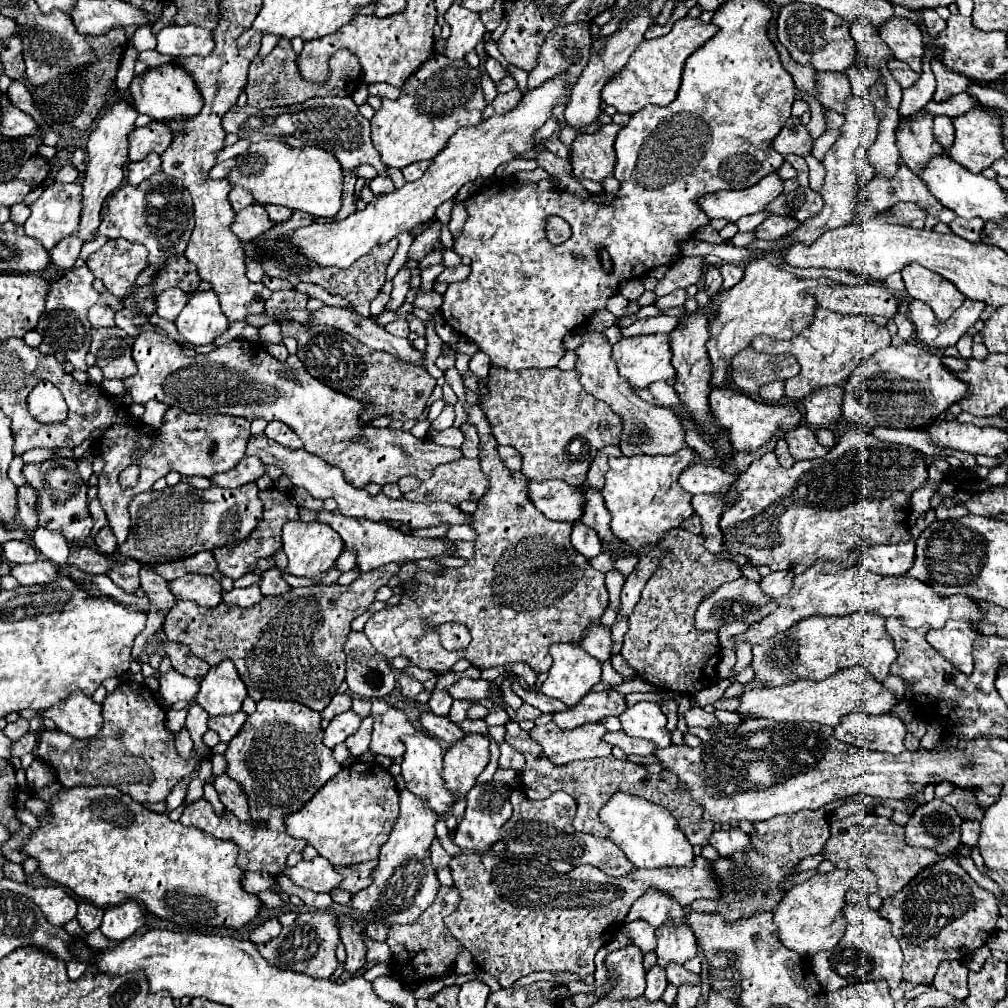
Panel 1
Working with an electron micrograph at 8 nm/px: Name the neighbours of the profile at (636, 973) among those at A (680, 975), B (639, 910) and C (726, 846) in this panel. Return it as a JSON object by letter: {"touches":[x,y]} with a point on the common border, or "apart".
{"A":"apart","B":"apart","C":"apart"}

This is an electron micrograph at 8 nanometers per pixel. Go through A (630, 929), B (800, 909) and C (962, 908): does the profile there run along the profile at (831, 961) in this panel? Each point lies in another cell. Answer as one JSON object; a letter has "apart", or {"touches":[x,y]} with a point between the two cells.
{"A":"apart","B":{"touches":[839,938]},"C":{"touches":[897,941]}}

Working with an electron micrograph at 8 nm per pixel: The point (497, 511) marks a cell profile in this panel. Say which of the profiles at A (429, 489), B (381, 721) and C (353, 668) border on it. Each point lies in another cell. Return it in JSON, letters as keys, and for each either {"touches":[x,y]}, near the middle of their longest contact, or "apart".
{"A":{"touches":[486,476]},"B":"apart","C":{"touches":[374,647]}}

